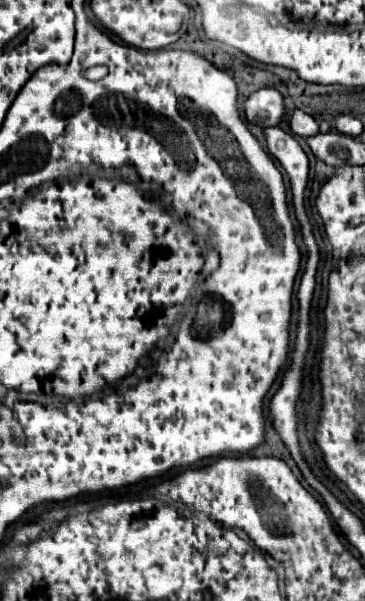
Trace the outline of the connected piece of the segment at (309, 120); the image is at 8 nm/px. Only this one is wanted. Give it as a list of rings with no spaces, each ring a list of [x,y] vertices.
[[[295,109],[289,115],[289,123],[291,123],[293,133],[297,133],[301,137],[313,137],[313,135],[319,133],[319,123],[311,115],[307,115],[307,113],[299,111],[299,109]]]

